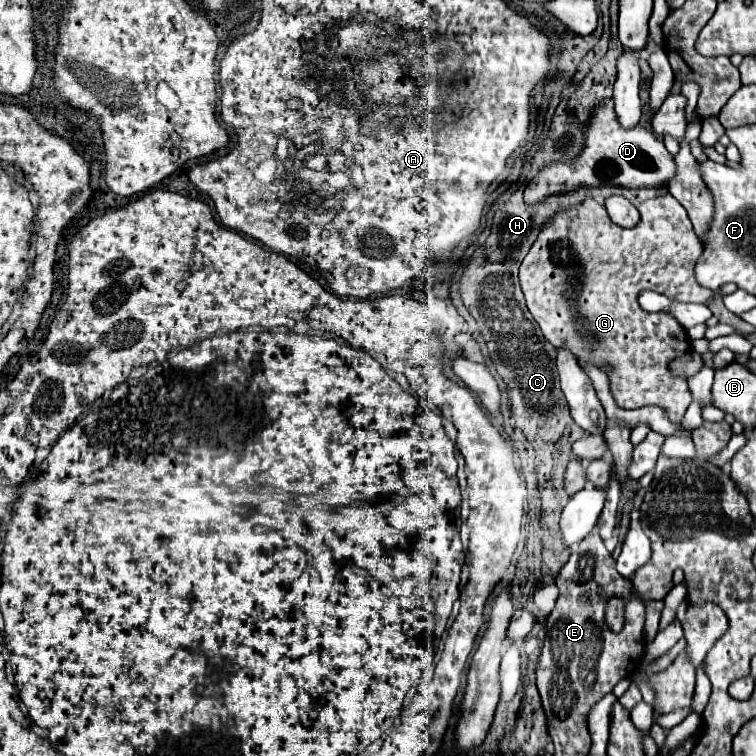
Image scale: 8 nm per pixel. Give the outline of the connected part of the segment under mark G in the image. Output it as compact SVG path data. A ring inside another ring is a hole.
M662 195L644 201L638 211L642 219L634 229L616 227L608 217L606 207L592 197L556 213L542 225L538 239L520 265L518 279L528 311L554 347L566 345L580 363L594 363L596 367L602 367L604 363L612 365L612 373L608 375L610 391L622 409L658 405L668 413L672 423L680 423L692 403L692 395L688 383L668 371L668 363L690 351L690 339L672 315L642 311L638 305L638 293L652 289L674 297L676 301L708 303L712 291L700 287L694 277L694 267L702 253L702 241L694 233L684 207L672 195Z

